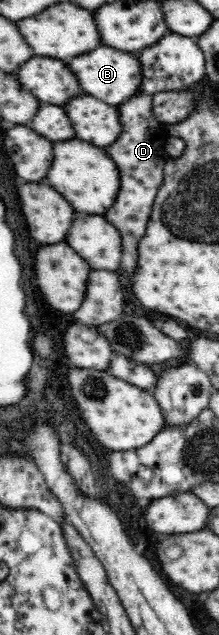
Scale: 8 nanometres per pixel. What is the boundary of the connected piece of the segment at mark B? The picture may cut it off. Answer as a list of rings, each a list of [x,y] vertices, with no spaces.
[[[98,47],[90,53],[72,57],[68,61],[72,73],[78,77],[80,87],[92,95],[98,97],[100,101],[106,101],[108,105],[120,105],[130,97],[138,94],[138,87],[142,83],[142,69],[136,57],[132,57],[132,53],[122,53],[118,49],[110,49],[110,47]]]

